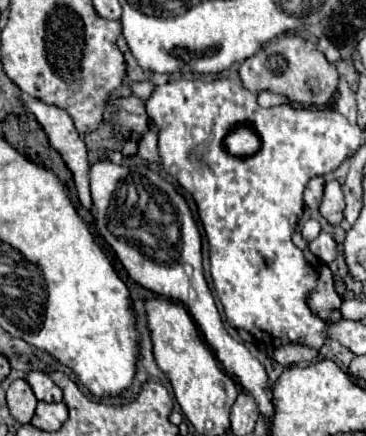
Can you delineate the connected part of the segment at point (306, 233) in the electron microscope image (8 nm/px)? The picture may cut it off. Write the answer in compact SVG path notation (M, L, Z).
M307 220L305 226L301 228L301 236L303 236L305 242L311 242L313 238L317 238L319 232L321 232L321 226L319 226L317 220Z

